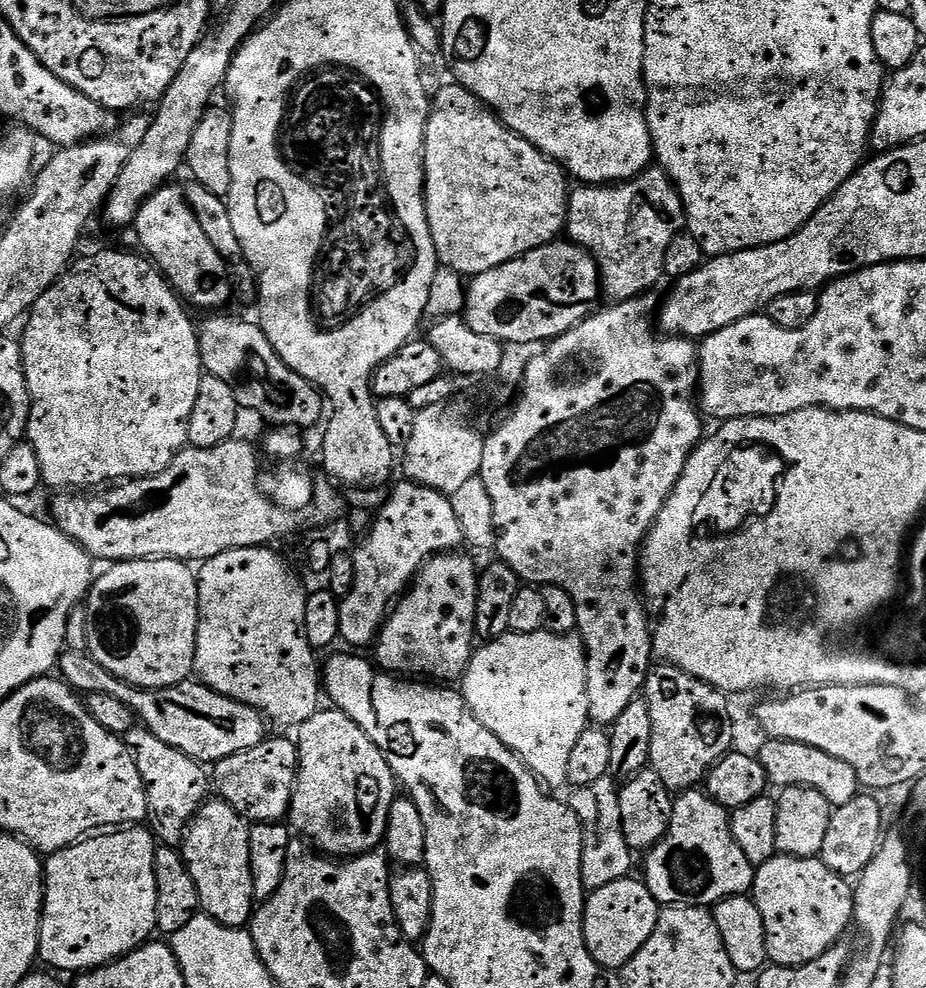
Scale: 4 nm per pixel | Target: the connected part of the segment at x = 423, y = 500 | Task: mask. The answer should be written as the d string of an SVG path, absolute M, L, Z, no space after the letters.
M403 482L374 516L360 549L352 556L353 588L340 600L340 640L356 650L373 643L390 609L434 556L455 552L465 543L458 514L445 493L421 484Z

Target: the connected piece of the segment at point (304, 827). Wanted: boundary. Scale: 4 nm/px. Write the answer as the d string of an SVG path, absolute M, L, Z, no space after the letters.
M317 710L306 723L299 725L296 785L287 819L307 843L329 858L351 858L375 852L384 844L390 806L398 798L398 781L378 746L374 746L372 739L345 712L324 711Z

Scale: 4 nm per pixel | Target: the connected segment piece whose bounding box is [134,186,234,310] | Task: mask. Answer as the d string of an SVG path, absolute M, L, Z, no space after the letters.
M171 187L157 189L145 201L134 221L136 236L144 247L143 255L160 269L165 280L193 309L227 309L224 307L234 300L234 285L228 271L228 262L221 258L218 250L214 250L202 226L198 226L196 211L188 205L183 187Z

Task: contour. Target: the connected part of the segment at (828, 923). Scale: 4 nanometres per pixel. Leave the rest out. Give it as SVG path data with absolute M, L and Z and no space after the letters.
M778 854L756 868L750 893L766 926L769 961L778 968L814 962L841 939L852 919L853 885L819 858Z

